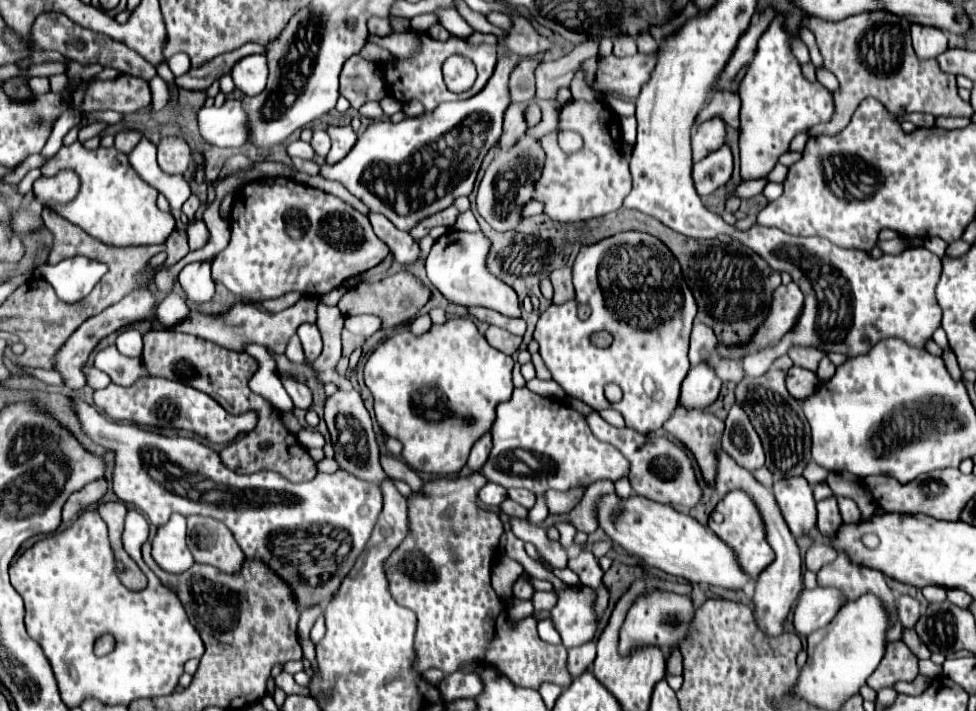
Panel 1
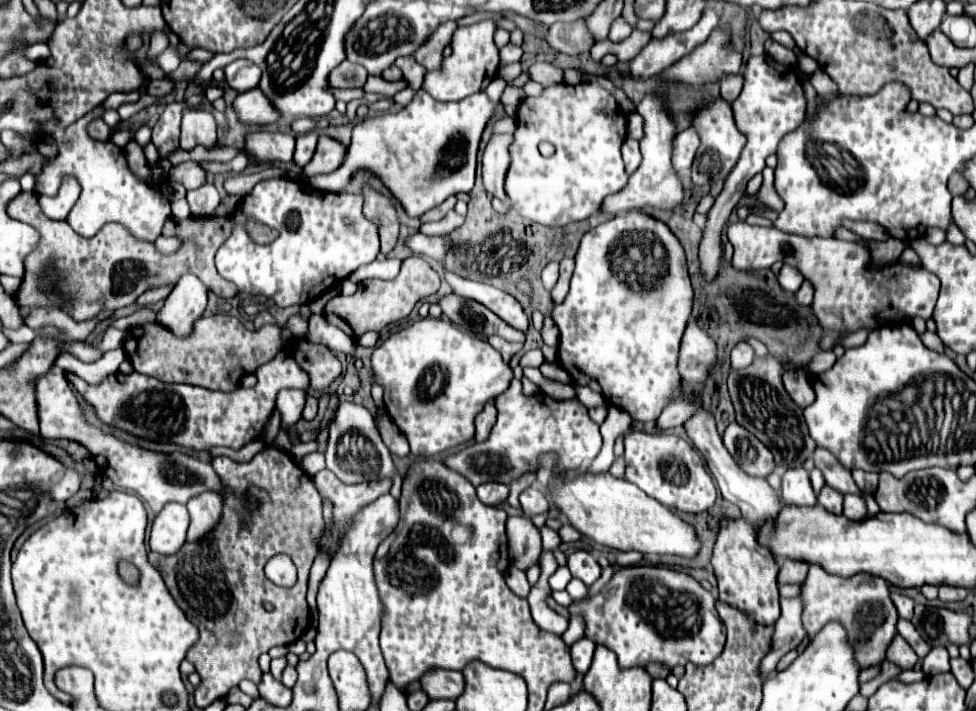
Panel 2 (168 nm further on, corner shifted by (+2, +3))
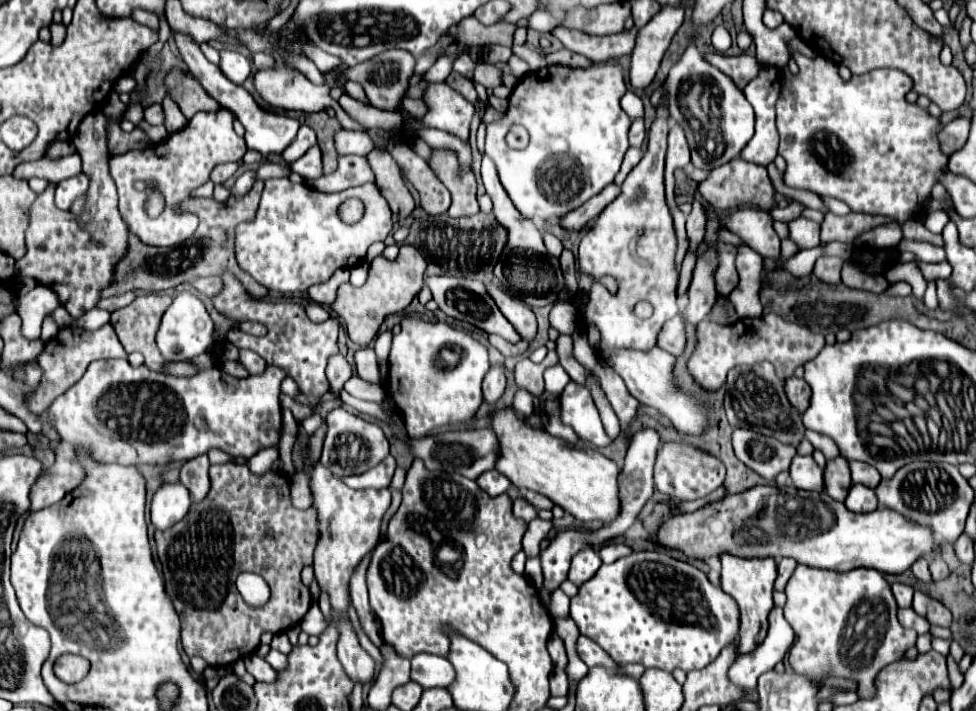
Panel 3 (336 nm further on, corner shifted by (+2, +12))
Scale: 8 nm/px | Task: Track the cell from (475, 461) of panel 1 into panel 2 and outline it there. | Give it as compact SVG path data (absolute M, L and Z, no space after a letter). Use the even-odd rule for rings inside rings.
M490 399L484 405L484 409L480 411L480 415L476 417L476 437L474 437L476 441L484 441L488 437L492 425L496 423L496 415L498 415L498 411L496 411L496 405L494 405L494 399Z

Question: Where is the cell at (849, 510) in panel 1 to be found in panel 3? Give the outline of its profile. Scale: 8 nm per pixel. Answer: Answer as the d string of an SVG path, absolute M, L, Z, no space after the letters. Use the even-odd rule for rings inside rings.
M852 484L848 498L846 498L846 508L852 512L872 512L878 508L874 490L864 486L864 484Z

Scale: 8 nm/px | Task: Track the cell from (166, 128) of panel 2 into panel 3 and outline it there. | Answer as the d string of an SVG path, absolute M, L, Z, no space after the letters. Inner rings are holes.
M152 104L144 110L144 120L152 126L160 126L164 124L164 110L162 110L162 104Z

